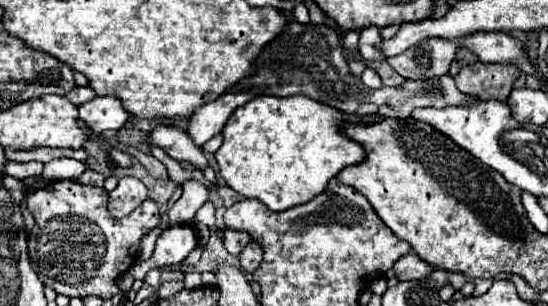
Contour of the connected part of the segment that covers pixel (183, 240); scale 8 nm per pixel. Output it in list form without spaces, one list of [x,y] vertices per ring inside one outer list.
[[[174,225],[168,227],[156,241],[154,255],[144,263],[134,263],[130,267],[130,275],[134,279],[144,279],[144,275],[154,267],[164,267],[172,263],[180,263],[186,259],[186,255],[198,245],[196,231],[188,225]]]

